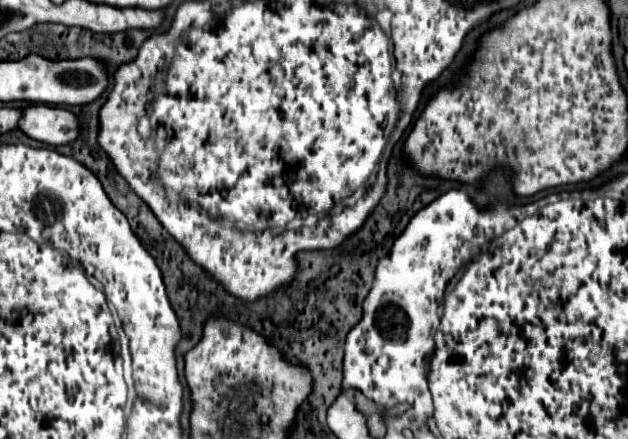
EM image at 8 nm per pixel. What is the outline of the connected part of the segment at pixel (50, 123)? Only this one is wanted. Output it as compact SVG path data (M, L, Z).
M35 105L23 111L19 129L41 143L59 147L69 145L79 135L79 119L69 109Z

